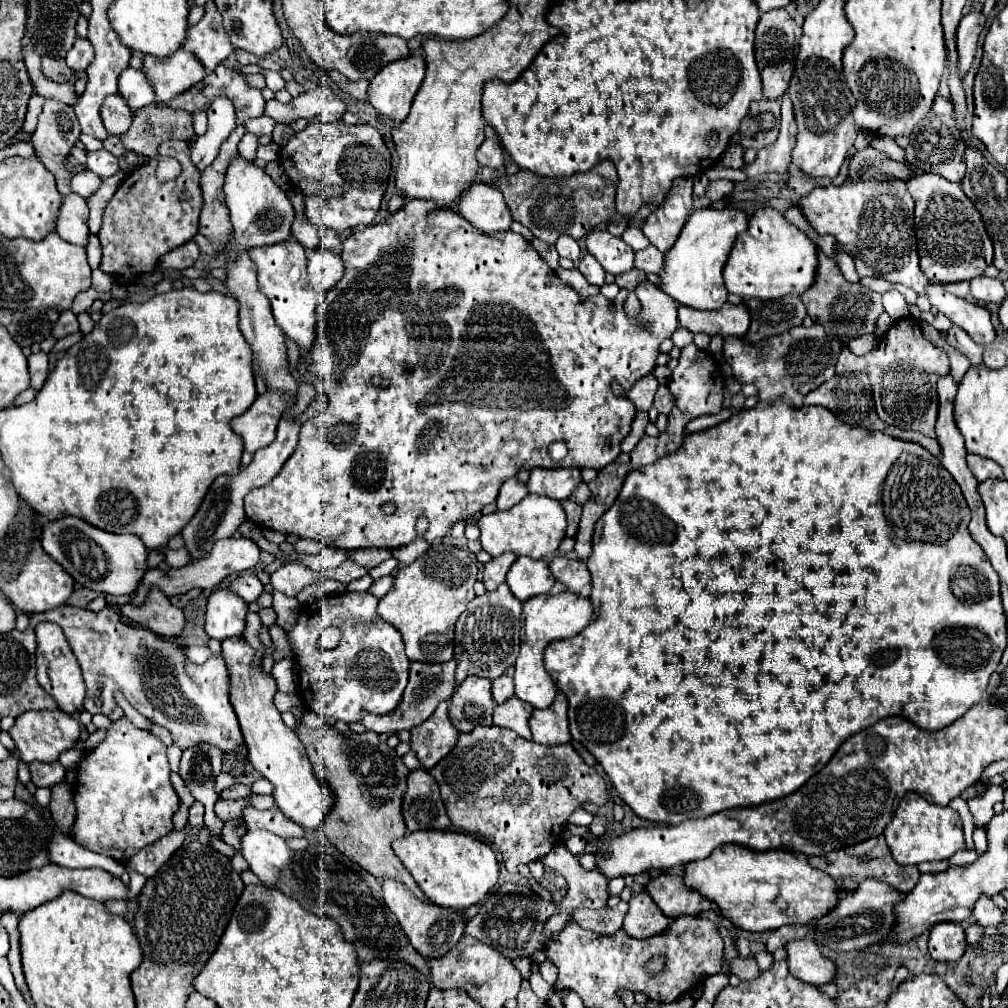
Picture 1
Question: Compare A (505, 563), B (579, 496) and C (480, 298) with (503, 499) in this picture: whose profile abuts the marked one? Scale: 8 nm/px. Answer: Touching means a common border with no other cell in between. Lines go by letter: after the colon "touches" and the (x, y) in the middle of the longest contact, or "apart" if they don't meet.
A: apart
B: apart
C: touches (501, 485)

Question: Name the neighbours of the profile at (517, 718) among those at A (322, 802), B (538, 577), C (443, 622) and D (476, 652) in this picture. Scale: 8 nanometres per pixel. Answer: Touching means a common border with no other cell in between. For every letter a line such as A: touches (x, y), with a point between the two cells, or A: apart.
A: apart
B: apart
C: apart
D: apart

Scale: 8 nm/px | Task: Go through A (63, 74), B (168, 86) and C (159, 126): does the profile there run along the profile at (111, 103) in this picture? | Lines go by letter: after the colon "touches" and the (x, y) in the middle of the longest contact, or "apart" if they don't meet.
A: apart
B: apart
C: touches (129, 127)

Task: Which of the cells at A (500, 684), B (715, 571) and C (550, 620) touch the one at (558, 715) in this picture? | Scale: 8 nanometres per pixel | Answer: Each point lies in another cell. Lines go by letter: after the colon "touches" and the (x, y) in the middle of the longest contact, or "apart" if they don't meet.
A: apart
B: touches (567, 713)
C: touches (550, 704)

